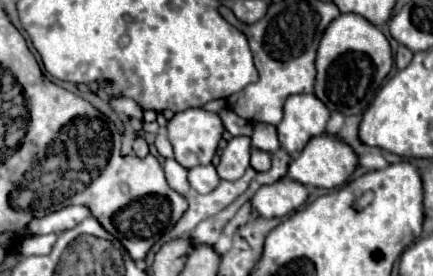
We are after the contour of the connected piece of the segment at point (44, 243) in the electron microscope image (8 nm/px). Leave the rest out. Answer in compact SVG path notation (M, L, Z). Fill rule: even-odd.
M44 234L44 236L30 236L26 240L22 240L18 246L20 246L20 252L22 256L32 256L32 254L46 254L52 250L54 242L56 242L56 234Z

